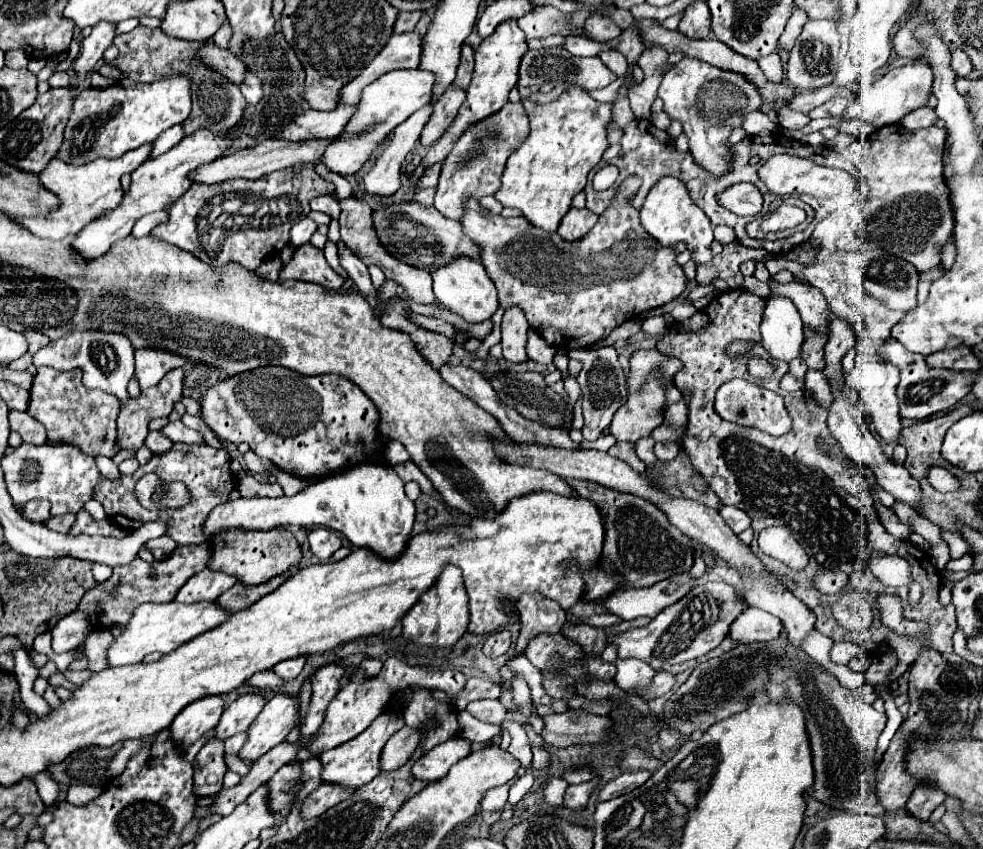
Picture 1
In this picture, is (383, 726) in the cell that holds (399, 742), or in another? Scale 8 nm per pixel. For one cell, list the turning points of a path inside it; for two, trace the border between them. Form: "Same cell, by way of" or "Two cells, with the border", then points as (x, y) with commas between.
Two cells, with the border (380, 773), (379, 756), (383, 746), (395, 732), (406, 726)

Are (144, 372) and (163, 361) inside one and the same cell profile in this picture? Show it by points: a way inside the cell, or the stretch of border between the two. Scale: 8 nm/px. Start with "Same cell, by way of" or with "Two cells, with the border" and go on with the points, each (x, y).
Same cell, by way of (146, 372), (155, 366)

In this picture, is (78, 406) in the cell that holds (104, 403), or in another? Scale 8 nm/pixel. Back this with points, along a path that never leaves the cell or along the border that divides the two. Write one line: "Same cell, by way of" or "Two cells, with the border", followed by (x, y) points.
Same cell, by way of (105, 400)

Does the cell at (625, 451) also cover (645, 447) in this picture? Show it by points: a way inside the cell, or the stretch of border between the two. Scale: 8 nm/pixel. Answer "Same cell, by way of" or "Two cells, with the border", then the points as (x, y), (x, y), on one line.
Two cells, with the border (635, 443), (637, 456), (646, 464), (646, 467), (648, 469)

